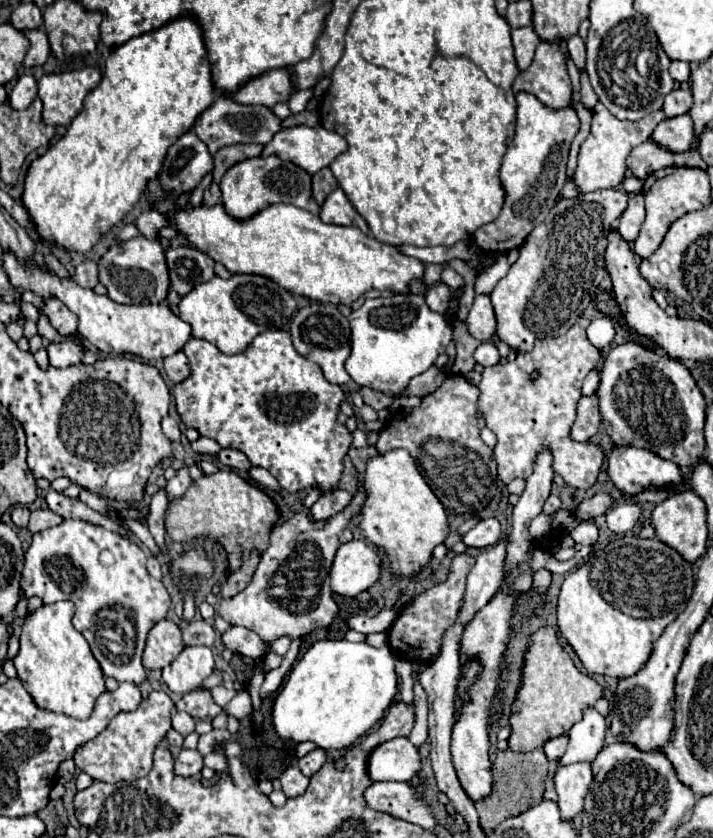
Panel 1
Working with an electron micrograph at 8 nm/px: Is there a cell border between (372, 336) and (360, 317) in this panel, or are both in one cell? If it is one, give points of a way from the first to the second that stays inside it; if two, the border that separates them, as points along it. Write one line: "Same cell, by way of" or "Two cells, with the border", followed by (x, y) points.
Same cell, by way of (364, 328)

